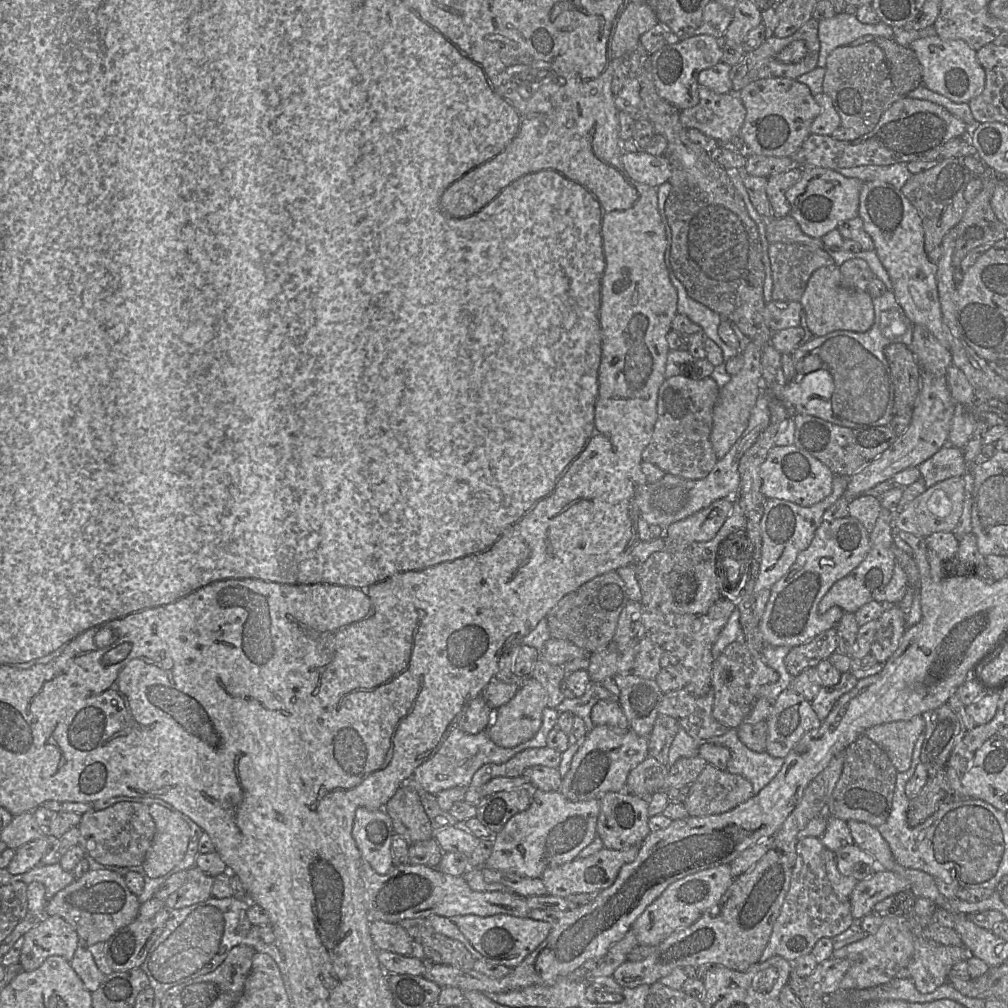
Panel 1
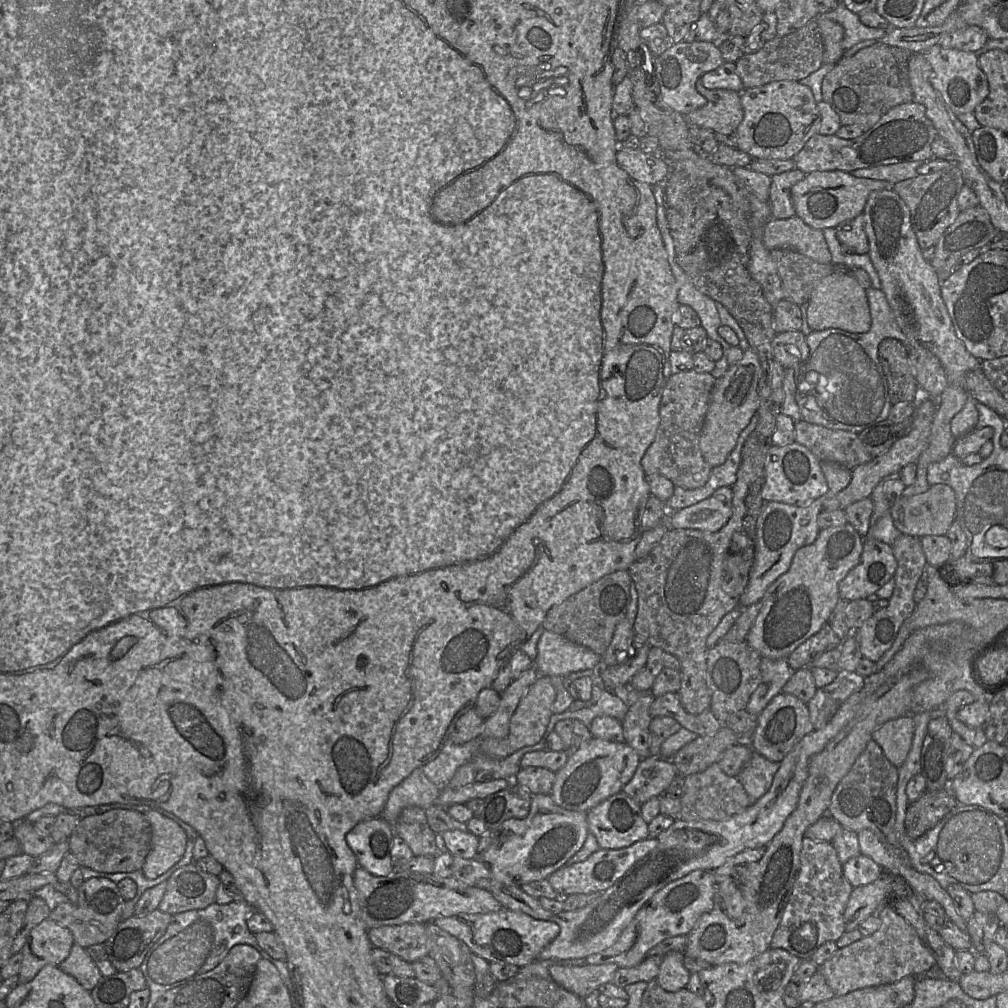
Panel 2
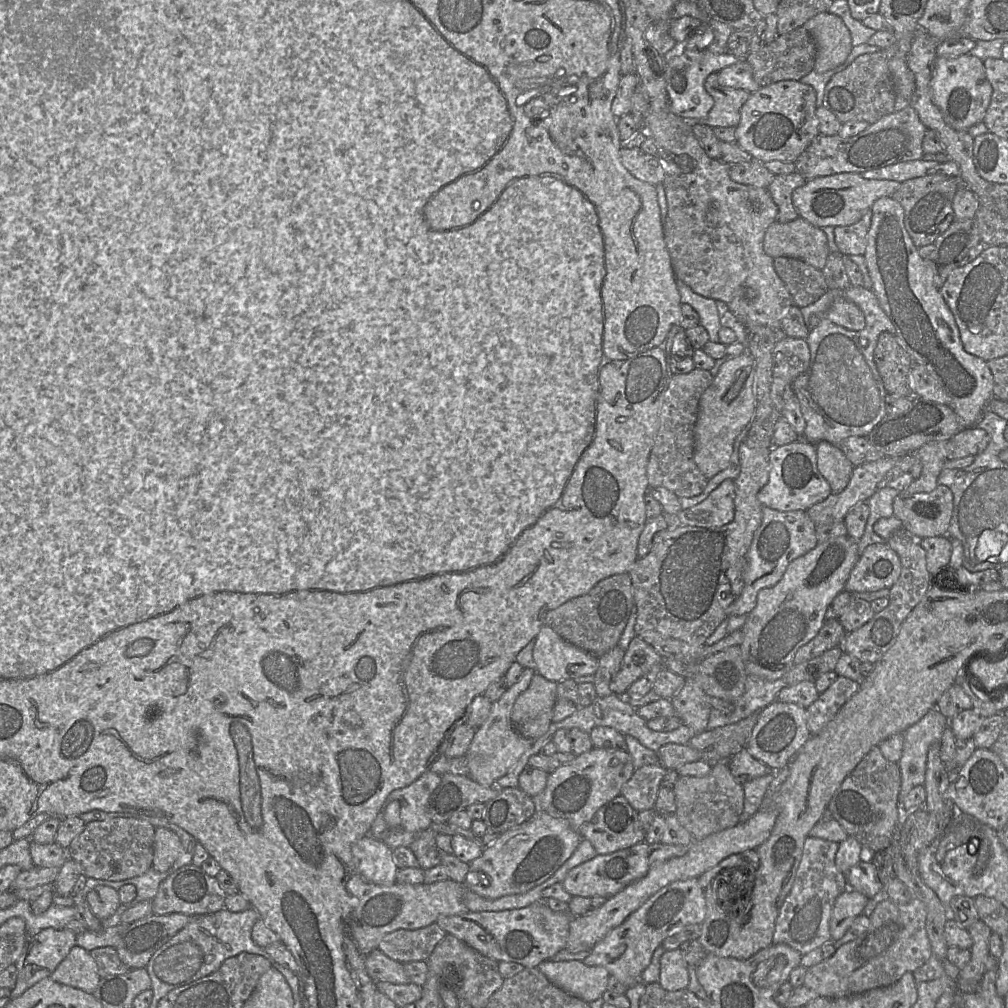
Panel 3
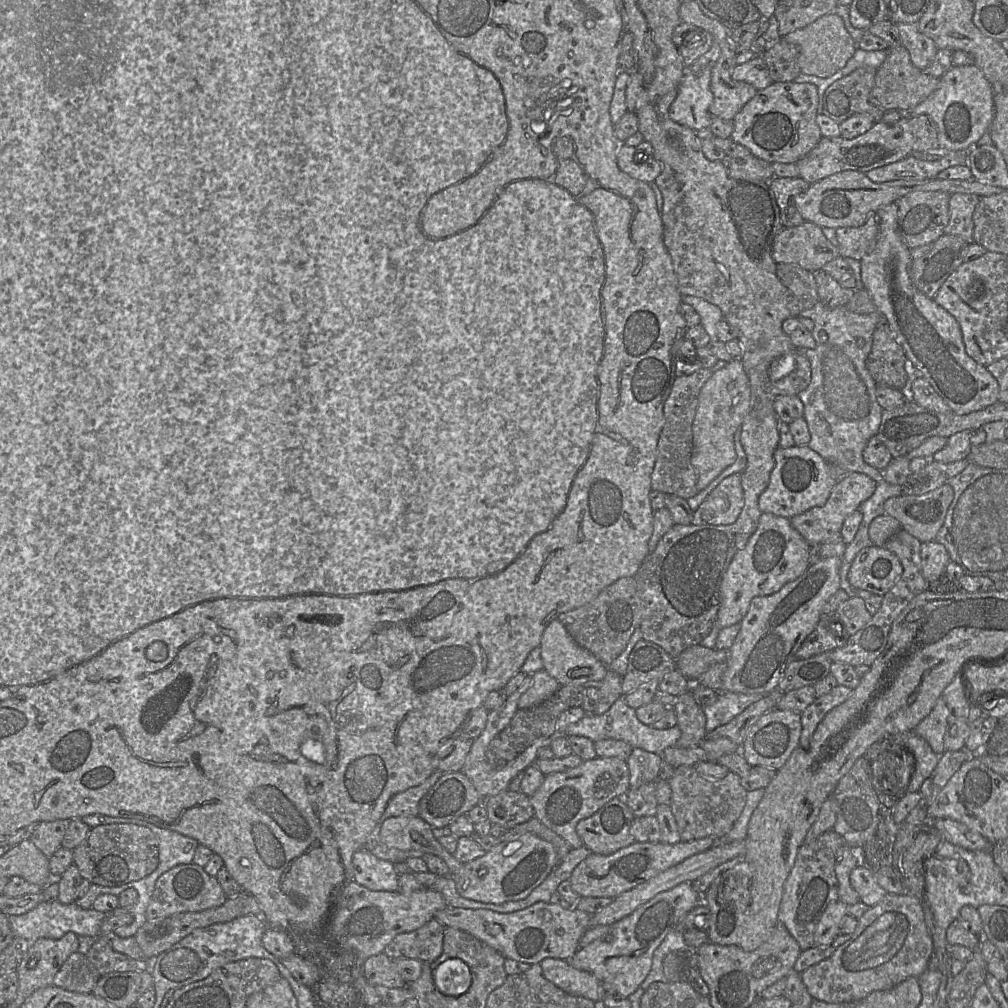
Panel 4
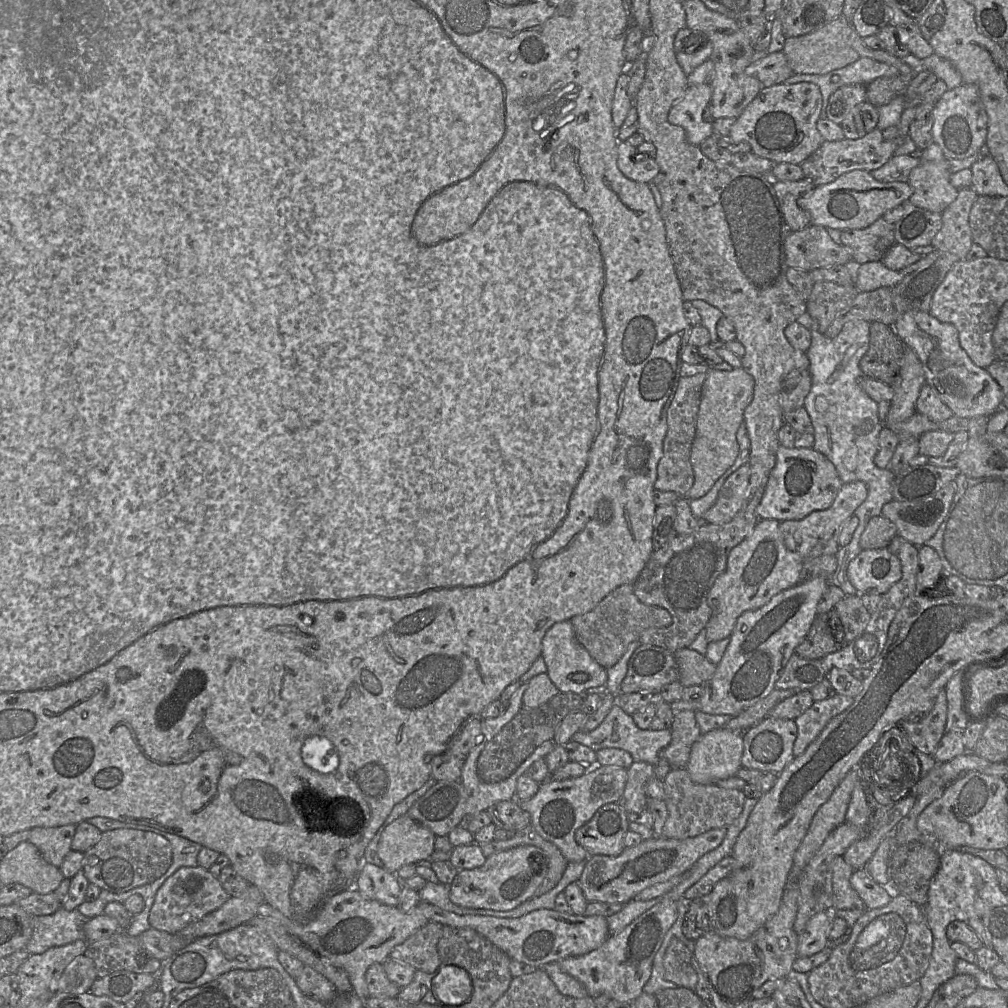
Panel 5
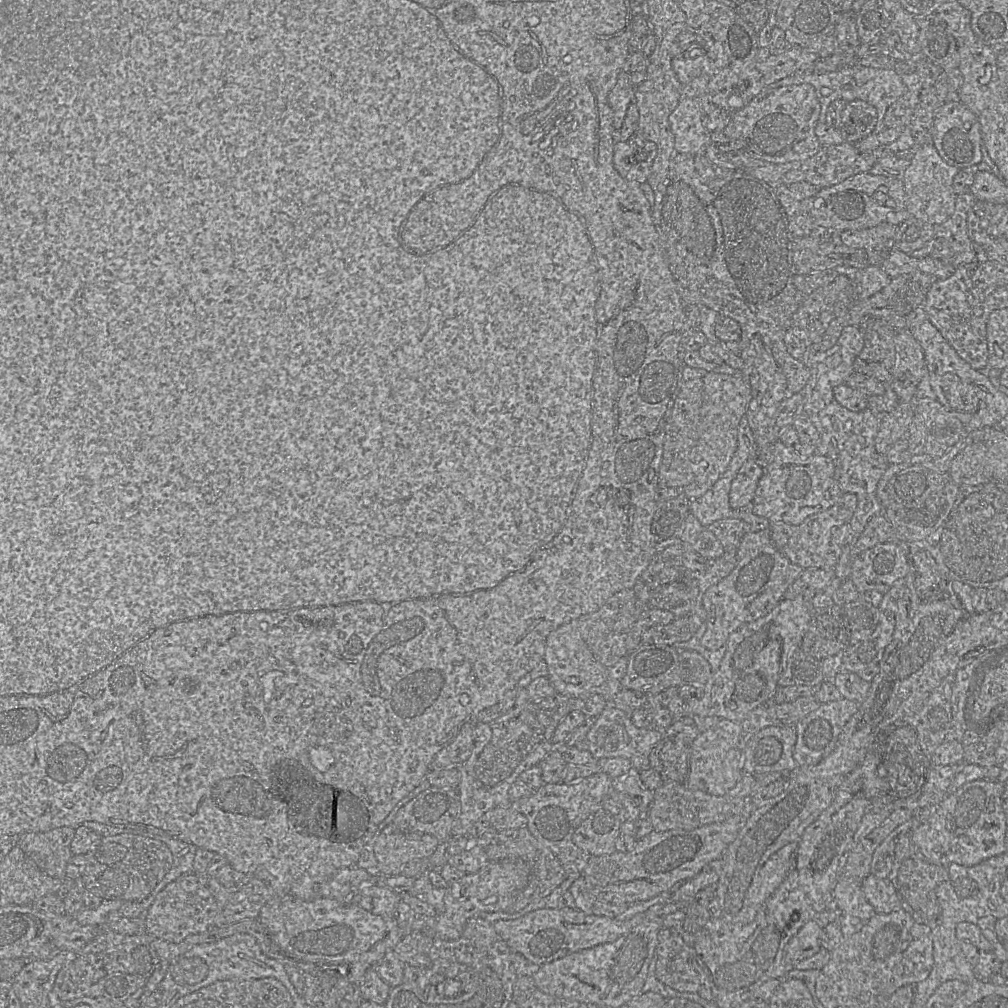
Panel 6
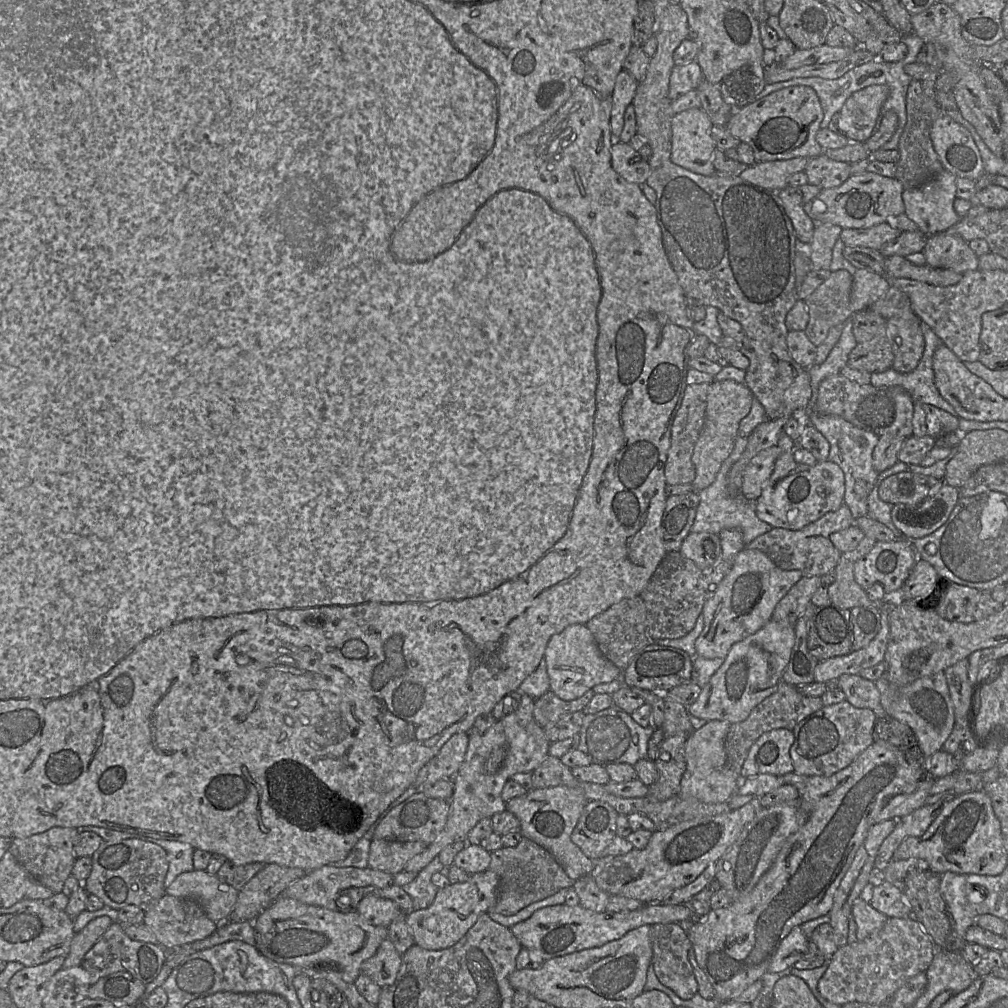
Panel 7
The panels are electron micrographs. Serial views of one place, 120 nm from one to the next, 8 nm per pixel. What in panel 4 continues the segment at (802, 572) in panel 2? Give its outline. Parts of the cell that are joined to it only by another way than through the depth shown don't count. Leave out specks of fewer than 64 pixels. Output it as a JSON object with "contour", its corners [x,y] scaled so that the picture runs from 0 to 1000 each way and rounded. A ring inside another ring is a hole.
{"contour":[[[835,554],[815,555],[770,588],[745,595],[742,607],[734,617],[734,625],[722,645],[721,664],[713,687],[762,688],[771,684],[781,661],[790,654],[790,646],[810,623],[815,602],[833,584],[834,560]]]}

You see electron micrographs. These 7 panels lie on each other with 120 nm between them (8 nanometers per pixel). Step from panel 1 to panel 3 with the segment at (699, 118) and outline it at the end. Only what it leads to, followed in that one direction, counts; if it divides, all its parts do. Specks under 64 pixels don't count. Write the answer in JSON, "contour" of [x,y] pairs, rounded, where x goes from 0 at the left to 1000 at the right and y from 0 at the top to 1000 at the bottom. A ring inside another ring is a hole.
{"contour":[[[705,72],[698,85],[708,99],[708,104],[698,121],[706,127],[730,127],[734,121],[735,107],[745,92],[737,88],[714,84],[711,72]]]}

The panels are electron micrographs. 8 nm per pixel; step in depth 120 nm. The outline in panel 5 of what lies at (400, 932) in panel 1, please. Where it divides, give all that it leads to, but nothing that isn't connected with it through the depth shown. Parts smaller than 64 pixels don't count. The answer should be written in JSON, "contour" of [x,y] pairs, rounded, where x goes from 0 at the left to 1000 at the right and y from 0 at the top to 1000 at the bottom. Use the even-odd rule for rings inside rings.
{"contour":[[[425,915],[400,936],[392,938],[386,949],[410,958],[413,962],[430,965],[438,957],[435,935],[440,919],[434,915]]]}

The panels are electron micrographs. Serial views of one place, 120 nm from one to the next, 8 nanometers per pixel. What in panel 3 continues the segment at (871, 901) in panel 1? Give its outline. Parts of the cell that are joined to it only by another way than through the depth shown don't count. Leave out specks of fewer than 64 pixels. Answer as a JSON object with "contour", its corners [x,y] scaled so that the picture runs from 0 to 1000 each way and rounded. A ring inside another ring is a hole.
{"contour":[[[839,882],[831,889],[827,895],[822,913],[826,935],[838,928],[848,911],[855,907],[861,893],[858,888],[846,882]]]}

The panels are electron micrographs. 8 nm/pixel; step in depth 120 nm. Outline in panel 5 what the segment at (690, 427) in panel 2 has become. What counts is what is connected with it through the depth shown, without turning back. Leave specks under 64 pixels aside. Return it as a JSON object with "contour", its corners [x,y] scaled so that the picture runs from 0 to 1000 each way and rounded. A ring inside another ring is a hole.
{"contour":[[[701,370],[675,374],[672,387],[662,408],[662,429],[658,437],[658,451],[652,461],[649,483],[654,487],[667,487],[679,493],[688,480],[688,467],[685,457],[687,439],[690,430],[690,419]]]}

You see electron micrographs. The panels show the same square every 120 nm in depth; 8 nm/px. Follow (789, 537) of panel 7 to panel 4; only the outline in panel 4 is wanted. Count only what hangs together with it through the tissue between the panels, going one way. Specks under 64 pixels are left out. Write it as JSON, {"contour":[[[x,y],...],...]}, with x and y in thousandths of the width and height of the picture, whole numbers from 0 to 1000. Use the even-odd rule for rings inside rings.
{"contour":[[[852,468],[839,469],[831,476],[823,489],[820,498],[814,503],[807,503],[784,515],[787,524],[803,541],[824,538],[834,533],[834,525],[838,515],[853,501],[863,494],[869,486],[869,478],[861,471]]]}

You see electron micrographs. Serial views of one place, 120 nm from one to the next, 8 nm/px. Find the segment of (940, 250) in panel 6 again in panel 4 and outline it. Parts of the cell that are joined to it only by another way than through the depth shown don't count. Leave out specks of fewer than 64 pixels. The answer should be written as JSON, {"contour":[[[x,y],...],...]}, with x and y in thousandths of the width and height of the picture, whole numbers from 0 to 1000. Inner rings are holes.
{"contour":[[[947,191],[941,198],[941,221],[938,231],[954,236],[959,241],[966,240],[965,212],[973,195],[968,192]]]}

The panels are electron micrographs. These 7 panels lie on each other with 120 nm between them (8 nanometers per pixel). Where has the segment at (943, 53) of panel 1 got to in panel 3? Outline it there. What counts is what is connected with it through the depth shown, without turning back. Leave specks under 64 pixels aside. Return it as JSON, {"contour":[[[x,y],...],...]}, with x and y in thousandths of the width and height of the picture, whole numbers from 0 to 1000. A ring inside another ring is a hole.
{"contour":[[[963,54],[948,58],[931,57],[925,78],[925,98],[934,109],[938,122],[948,129],[960,130],[965,124],[975,121],[984,94],[984,85],[978,76],[975,61]]]}

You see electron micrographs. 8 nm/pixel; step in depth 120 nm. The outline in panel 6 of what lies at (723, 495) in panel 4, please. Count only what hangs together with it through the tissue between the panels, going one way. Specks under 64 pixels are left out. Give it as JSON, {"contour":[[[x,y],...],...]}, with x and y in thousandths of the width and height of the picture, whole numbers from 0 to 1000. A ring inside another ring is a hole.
{"contour":[[[750,453],[741,456],[726,477],[723,499],[727,505],[744,504],[749,493],[757,462]]]}

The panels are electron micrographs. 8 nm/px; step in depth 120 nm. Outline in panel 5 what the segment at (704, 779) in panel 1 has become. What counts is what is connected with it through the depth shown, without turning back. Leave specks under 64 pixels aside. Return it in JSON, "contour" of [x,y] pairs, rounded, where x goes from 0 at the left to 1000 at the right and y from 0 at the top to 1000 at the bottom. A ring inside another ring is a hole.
{"contour":[[[667,762],[659,772],[659,782],[663,810],[657,828],[668,832],[681,832],[705,822],[721,821],[735,808],[741,792],[736,784],[689,777],[681,762]]]}

